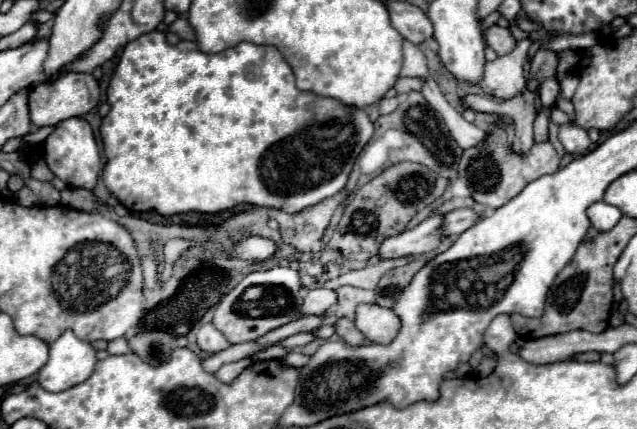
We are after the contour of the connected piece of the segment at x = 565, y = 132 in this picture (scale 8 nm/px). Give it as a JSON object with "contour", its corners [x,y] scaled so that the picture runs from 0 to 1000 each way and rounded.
{"contour":[[[885,287],[885,291],[879,291],[876,324],[879,324],[879,333],[885,338],[885,347],[892,357],[904,357],[904,361],[917,357],[926,343],[923,310],[914,296],[907,296],[904,287]]]}

